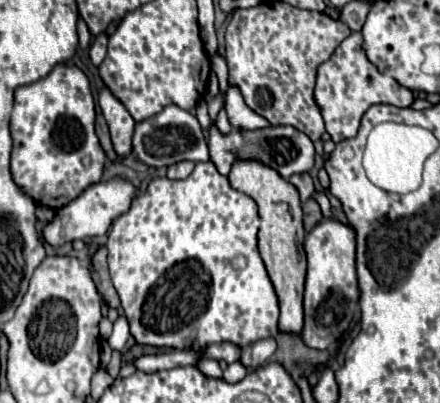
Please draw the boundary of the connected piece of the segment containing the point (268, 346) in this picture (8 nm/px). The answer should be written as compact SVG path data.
M266 339L266 341L256 341L254 345L242 349L242 359L240 363L248 369L256 369L256 367L262 367L270 357L272 353L276 351L276 341L274 339Z

